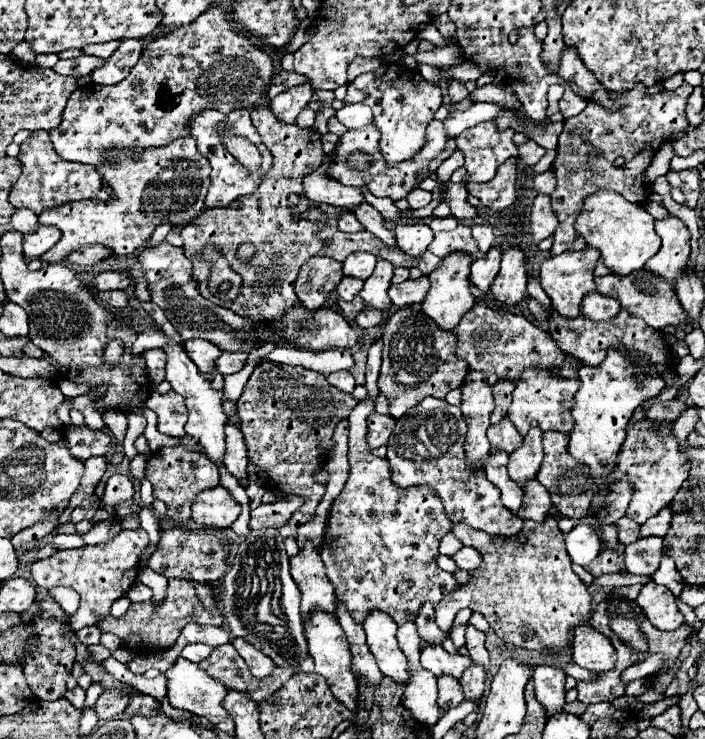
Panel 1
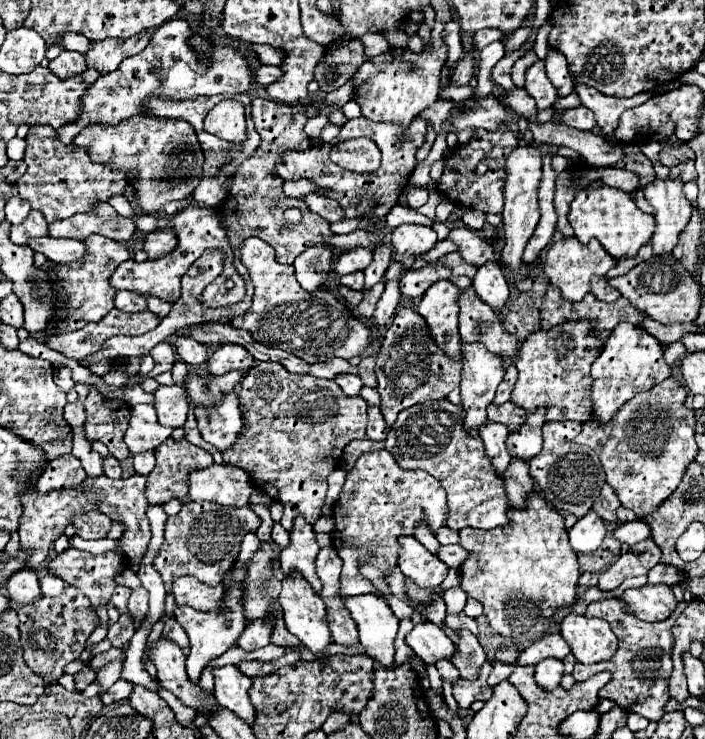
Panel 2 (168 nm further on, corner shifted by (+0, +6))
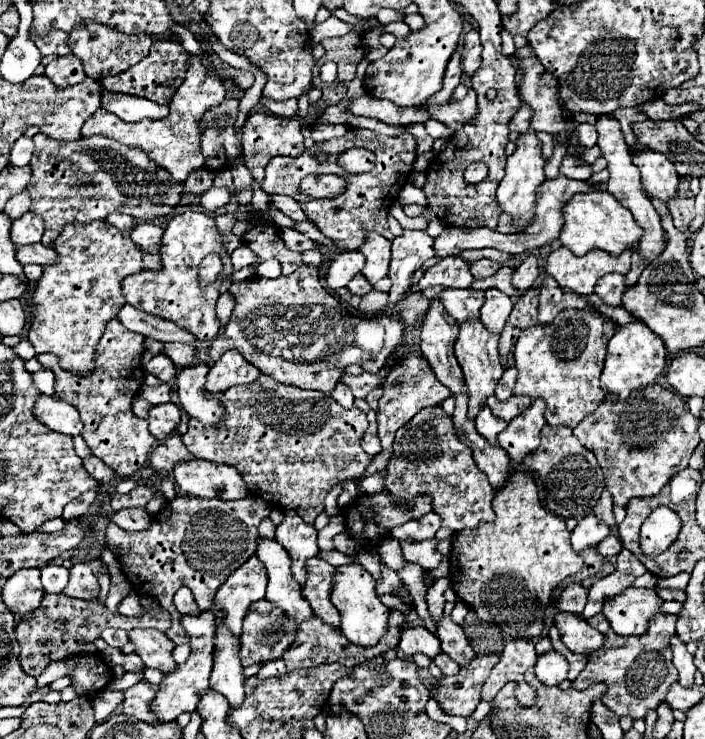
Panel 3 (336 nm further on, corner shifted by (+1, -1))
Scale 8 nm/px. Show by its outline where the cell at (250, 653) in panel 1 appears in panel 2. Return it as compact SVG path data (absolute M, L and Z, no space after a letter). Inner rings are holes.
M267 619L251 621L251 623L245 627L245 631L241 633L237 645L239 645L243 651L255 651L255 649L261 649L263 645L269 643L271 631L273 631L273 625L271 625Z

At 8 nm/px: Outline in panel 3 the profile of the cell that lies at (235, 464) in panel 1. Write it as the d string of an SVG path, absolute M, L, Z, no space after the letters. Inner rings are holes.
M198 362L188 368L182 368L176 378L178 400L190 416L198 418L204 424L216 424L224 420L224 408L220 400L204 398L206 394L204 380L206 380L208 370L210 370L210 364L206 362Z

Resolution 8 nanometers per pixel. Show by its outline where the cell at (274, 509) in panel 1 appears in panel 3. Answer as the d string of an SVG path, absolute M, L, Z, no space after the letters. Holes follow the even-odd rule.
M176 496L164 504L148 530L126 532L114 522L108 522L106 544L126 552L126 556L120 558L122 572L128 576L137 594L156 598L162 608L170 610L172 625L166 636L174 644L186 644L188 634L182 628L181 614L172 602L174 592L180 586L190 588L198 610L208 612L224 580L256 552L258 524L270 514L270 510L272 506L262 498L224 502L200 500L198 496Z

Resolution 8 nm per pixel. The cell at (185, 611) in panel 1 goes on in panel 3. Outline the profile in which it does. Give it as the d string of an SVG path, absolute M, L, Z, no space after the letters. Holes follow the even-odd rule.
M186 586L176 592L174 604L176 604L176 610L178 610L180 614L190 614L190 616L200 614L200 610L198 610L198 606L196 606L196 602L194 602L194 596L192 596L192 592L190 592Z

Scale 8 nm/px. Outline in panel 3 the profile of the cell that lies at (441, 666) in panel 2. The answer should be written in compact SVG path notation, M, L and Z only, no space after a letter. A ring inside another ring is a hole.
M440 652L436 658L434 658L434 664L442 670L442 674L446 674L446 676L452 676L452 674L458 674L458 670L460 670L460 666L448 656L448 654L444 654L444 652Z

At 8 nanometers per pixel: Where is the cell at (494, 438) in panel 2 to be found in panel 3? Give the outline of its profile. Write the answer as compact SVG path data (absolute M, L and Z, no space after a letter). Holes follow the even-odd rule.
M484 404L484 408L478 412L476 416L476 430L490 442L490 444L496 444L496 438L498 434L506 428L508 422L500 420L498 416L492 416L490 408Z

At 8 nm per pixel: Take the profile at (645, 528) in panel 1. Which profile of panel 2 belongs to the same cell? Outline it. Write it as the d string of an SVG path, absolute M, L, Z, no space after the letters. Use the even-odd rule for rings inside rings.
M635 519L635 521L631 521L631 523L623 523L623 525L619 525L619 527L615 529L613 535L615 535L621 543L629 543L629 545L633 545L633 543L639 543L639 541L649 539L649 537L651 537L651 529L649 529L647 523Z

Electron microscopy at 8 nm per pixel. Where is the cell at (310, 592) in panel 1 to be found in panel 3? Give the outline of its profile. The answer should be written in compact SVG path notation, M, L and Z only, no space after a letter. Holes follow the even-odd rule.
M284 512L284 520L276 526L276 540L284 544L292 558L292 576L298 584L306 580L306 560L318 554L318 530L306 524L296 512Z

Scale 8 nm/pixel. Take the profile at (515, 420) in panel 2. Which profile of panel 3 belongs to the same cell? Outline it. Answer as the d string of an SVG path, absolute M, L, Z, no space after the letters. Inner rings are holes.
M490 396L486 400L486 404L490 406L490 410L494 412L494 416L504 418L506 422L510 422L512 418L516 418L524 408L528 408L532 404L532 400L528 400L528 396L512 396L506 402L496 400L496 396Z

